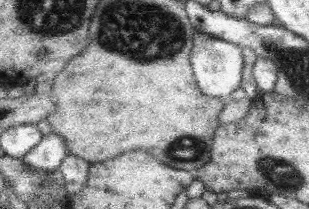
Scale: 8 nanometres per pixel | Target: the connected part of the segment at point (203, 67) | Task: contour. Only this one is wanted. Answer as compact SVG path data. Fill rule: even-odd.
M202 30L195 32L195 45L192 50L191 62L195 70L200 89L212 97L230 98L230 95L240 89L243 83L244 54L243 46L231 41L224 41Z

